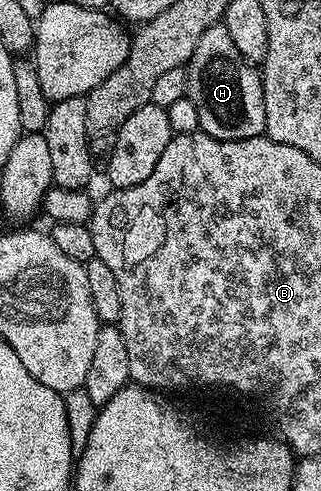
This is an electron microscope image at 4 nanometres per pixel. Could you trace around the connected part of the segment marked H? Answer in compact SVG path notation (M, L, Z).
M223 24L209 27L209 31L205 31L205 35L201 35L185 68L187 71L186 96L193 103L193 107L197 107L197 119L202 132L222 141L240 141L266 134L265 95L260 70L252 62L247 61L241 55L241 51L237 51L237 43L233 43L233 35L229 35L229 31Z

